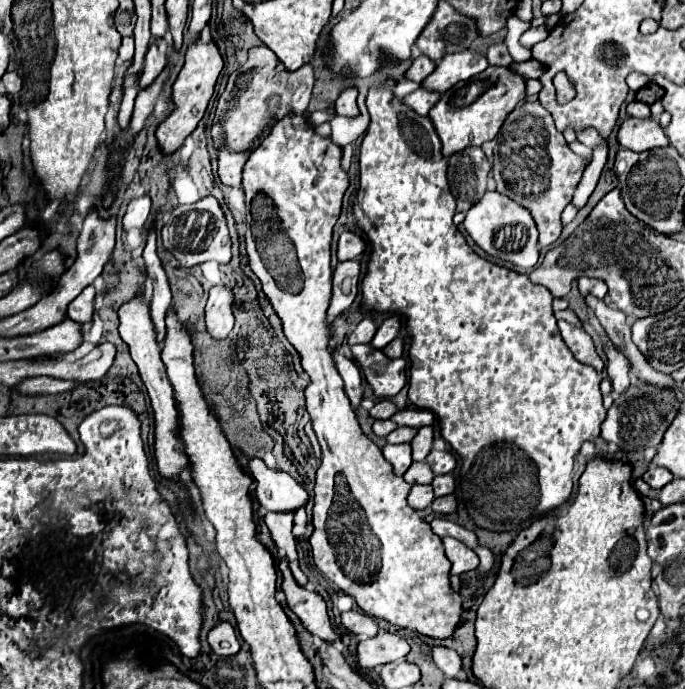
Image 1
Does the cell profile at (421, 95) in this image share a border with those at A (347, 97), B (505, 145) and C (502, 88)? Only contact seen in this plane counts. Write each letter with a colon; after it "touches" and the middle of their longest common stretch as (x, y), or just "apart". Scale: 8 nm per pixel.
A: apart
B: apart
C: touches (434, 105)

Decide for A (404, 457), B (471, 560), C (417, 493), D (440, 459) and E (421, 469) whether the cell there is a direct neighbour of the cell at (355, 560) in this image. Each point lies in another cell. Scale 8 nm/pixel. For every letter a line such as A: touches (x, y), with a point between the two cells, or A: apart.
A: touches (390, 463)
B: touches (446, 556)
C: touches (408, 502)
D: apart
E: touches (406, 481)

